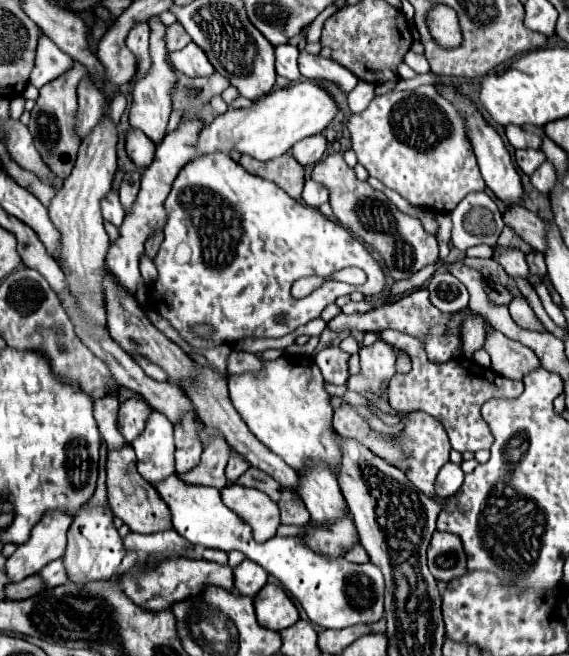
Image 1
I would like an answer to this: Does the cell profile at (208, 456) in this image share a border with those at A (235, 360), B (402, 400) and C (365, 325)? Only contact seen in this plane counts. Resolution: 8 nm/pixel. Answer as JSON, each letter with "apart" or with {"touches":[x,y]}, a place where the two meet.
{"A":"apart","B":"apart","C":"apart"}

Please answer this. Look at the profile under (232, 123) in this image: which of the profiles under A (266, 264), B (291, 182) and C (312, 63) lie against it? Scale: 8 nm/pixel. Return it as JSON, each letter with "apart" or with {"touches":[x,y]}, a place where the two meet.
{"A":{"touches":[211,153]},"B":{"touches":[276,157]},"C":{"touches":[309,81]}}

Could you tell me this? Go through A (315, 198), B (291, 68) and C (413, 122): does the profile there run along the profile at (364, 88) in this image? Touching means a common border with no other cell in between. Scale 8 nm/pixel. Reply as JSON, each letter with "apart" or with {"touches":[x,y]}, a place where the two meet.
{"A":"apart","B":"apart","C":{"touches":[365,107]}}

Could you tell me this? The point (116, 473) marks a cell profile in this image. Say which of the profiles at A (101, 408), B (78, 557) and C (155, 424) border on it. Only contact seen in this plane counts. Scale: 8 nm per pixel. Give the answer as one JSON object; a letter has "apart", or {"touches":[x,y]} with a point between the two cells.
{"A":{"touches":[117,447]},"B":{"touches":[111,510]},"C":{"touches":[136,466]}}

